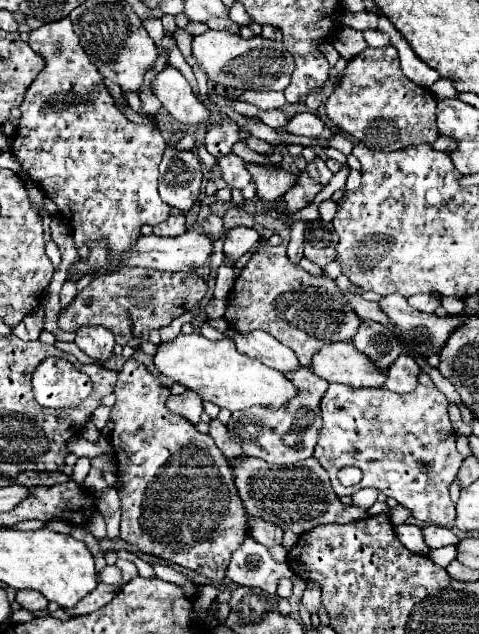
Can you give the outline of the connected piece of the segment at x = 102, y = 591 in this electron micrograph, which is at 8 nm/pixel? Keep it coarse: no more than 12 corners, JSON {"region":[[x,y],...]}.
{"region":[[100,582],[74,610],[72,616],[90,614],[116,596],[116,586]]}

